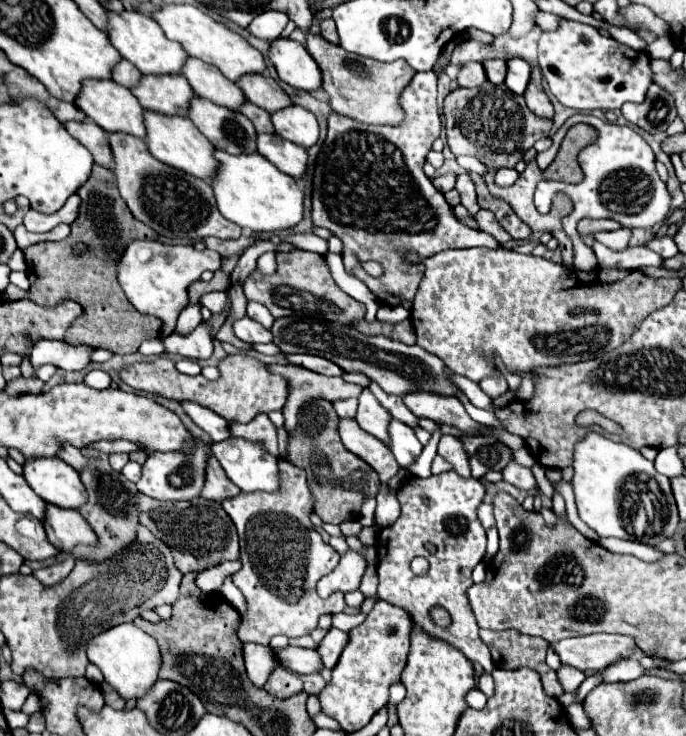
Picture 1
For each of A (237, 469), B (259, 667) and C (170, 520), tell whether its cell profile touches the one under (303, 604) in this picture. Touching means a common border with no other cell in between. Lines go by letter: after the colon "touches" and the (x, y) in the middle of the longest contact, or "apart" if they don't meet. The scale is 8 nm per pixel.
A: touches (268, 491)
B: touches (256, 642)
C: touches (234, 526)

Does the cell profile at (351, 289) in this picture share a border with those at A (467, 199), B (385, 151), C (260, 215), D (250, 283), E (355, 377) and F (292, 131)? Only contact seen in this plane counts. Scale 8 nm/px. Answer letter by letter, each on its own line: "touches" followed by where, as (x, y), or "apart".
A: apart
B: touches (359, 279)
C: apart
D: touches (343, 290)
E: apart
F: apart

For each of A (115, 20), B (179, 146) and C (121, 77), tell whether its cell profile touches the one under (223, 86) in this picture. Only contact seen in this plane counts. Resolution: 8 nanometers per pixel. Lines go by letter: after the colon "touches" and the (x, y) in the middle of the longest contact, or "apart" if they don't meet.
A: touches (183, 64)
B: apart
C: apart

